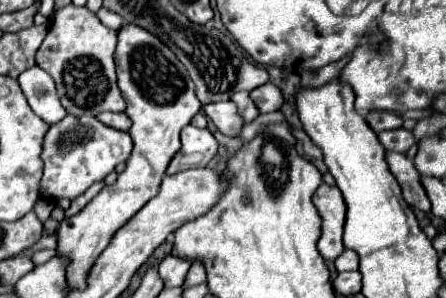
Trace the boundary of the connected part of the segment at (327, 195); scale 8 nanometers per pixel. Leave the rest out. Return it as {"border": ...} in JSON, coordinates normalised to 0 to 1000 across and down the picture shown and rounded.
{"border":[[[729,611],[711,631],[711,644],[702,651],[702,685],[711,691],[715,725],[724,732],[720,745],[720,799],[711,812],[711,839],[715,852],[724,852],[729,872],[751,872],[774,832],[769,832],[769,752],[774,752],[774,678],[769,658],[760,644],[760,631],[742,631]]]}

